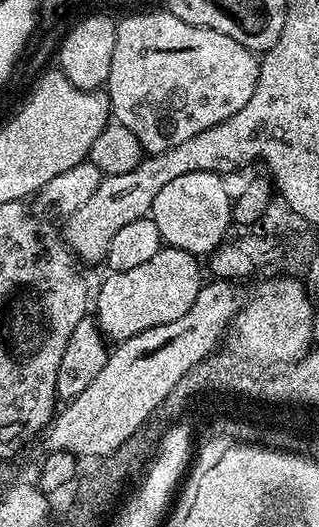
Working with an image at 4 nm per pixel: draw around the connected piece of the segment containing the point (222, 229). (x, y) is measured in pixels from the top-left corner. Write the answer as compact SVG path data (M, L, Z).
M193 171L165 183L153 199L149 216L161 231L164 246L196 255L209 255L228 236L227 228L232 228L231 206L233 193L227 190L222 176L217 173Z

